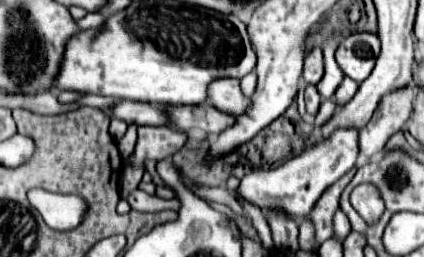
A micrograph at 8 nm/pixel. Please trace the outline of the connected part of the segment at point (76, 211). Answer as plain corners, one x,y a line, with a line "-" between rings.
34,189
28,193
28,199
40,211
46,225
54,231
76,229
88,211
88,201
80,195
56,195

